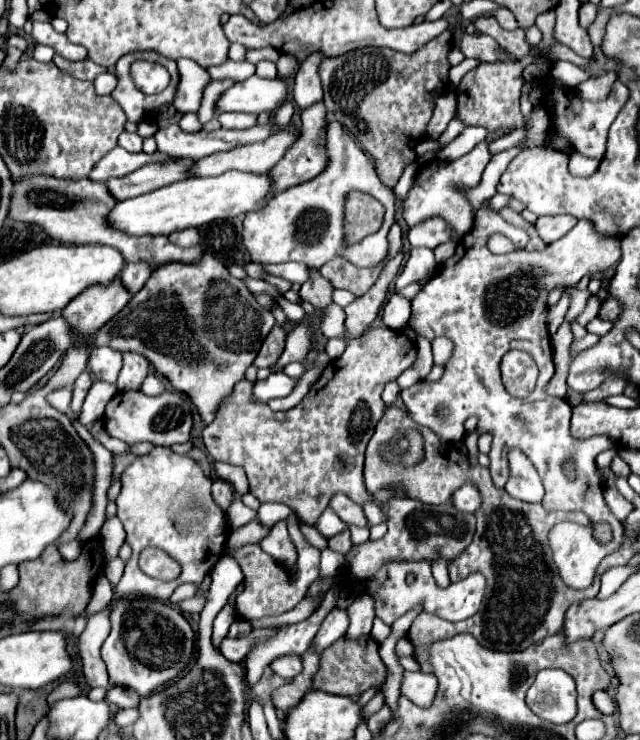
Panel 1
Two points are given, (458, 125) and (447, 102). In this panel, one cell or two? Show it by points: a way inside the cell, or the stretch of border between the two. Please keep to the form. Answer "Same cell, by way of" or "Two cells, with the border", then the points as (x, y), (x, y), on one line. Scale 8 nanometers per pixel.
Two cells, with the border (438, 139), (444, 133), (444, 130), (446, 130), (446, 128), (448, 127), (450, 120), (454, 118), (454, 116), (456, 115)

